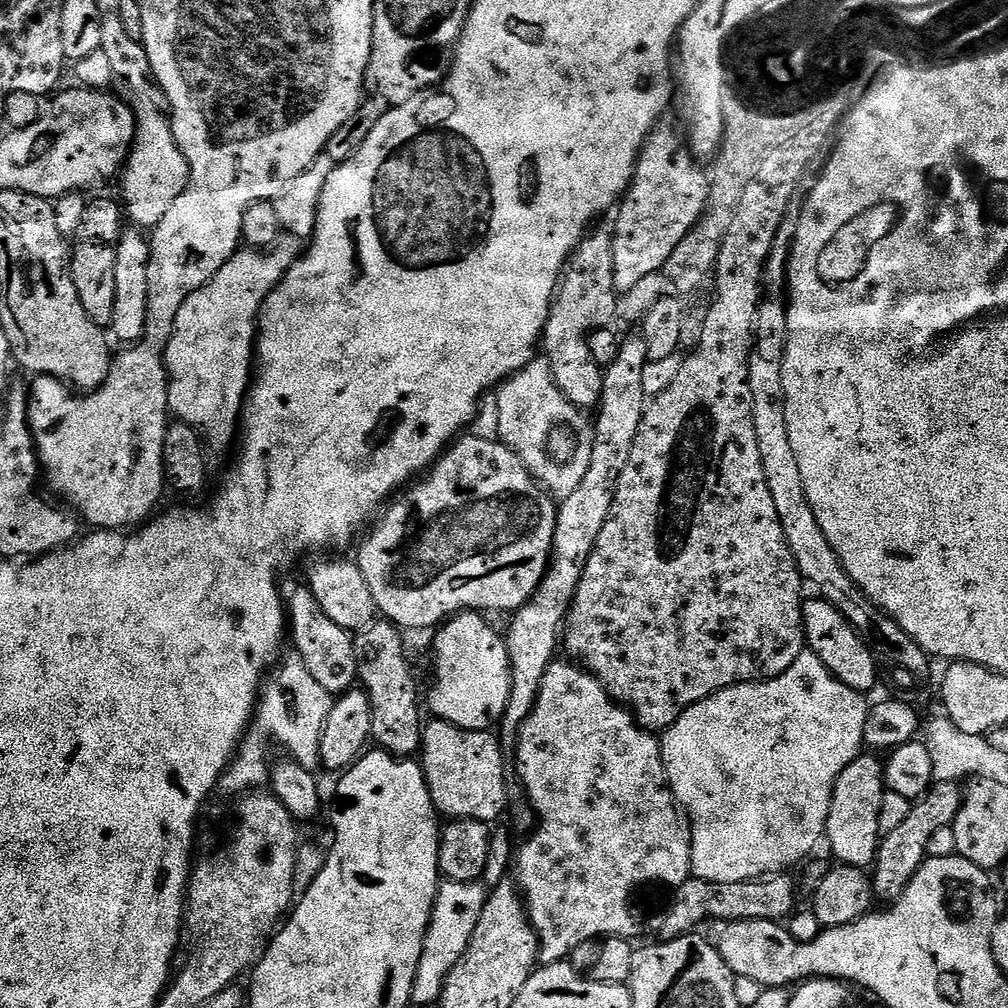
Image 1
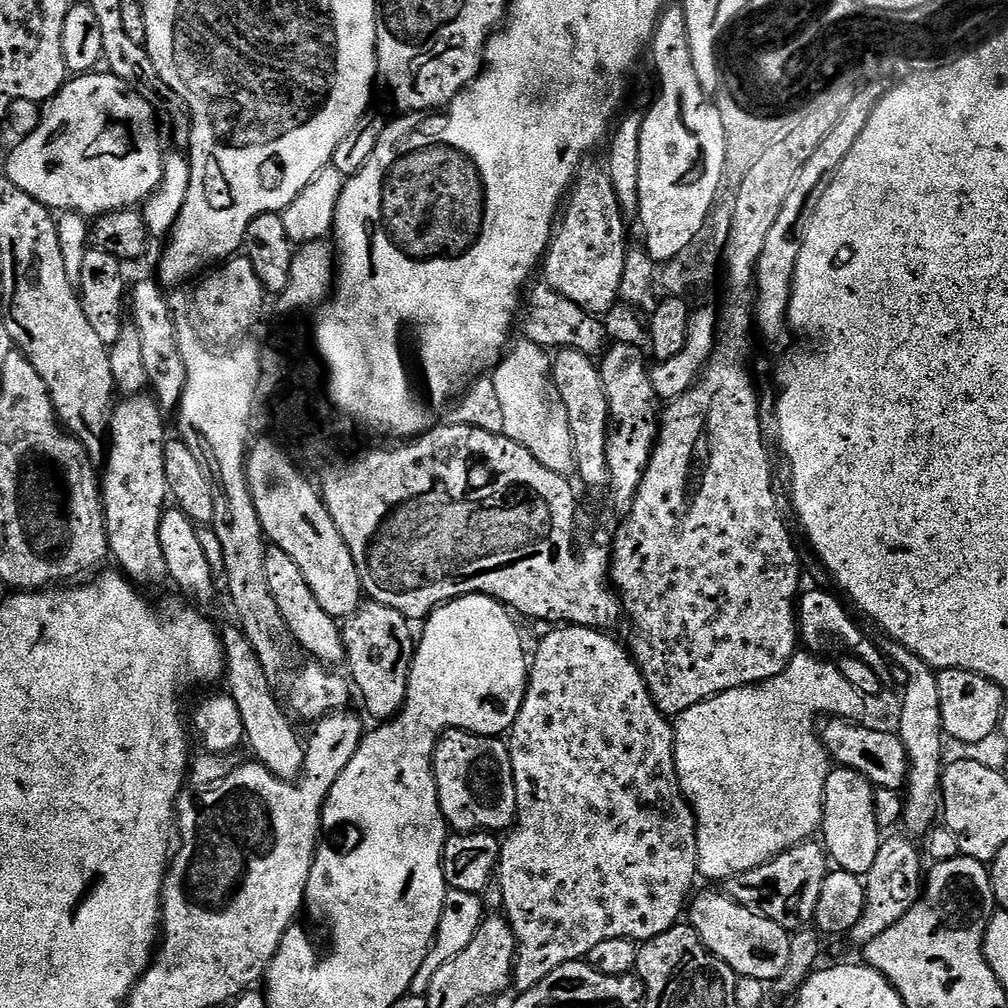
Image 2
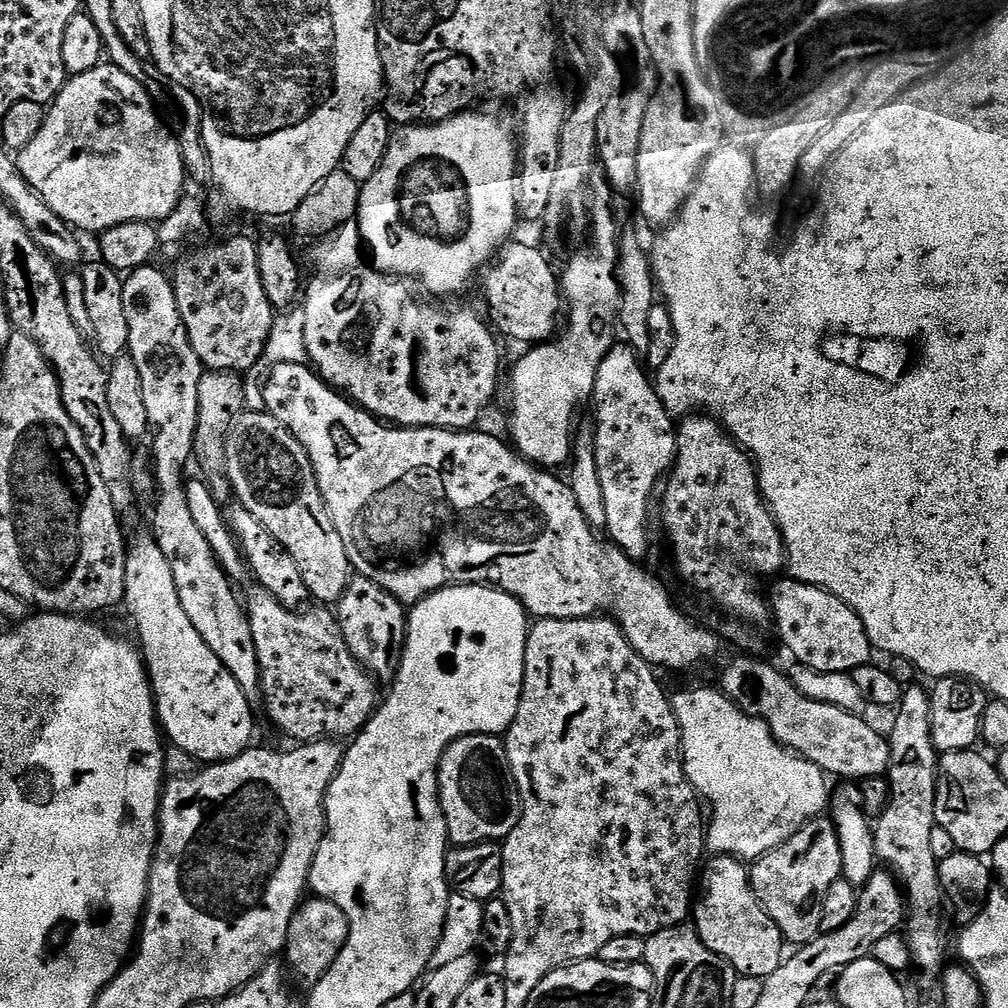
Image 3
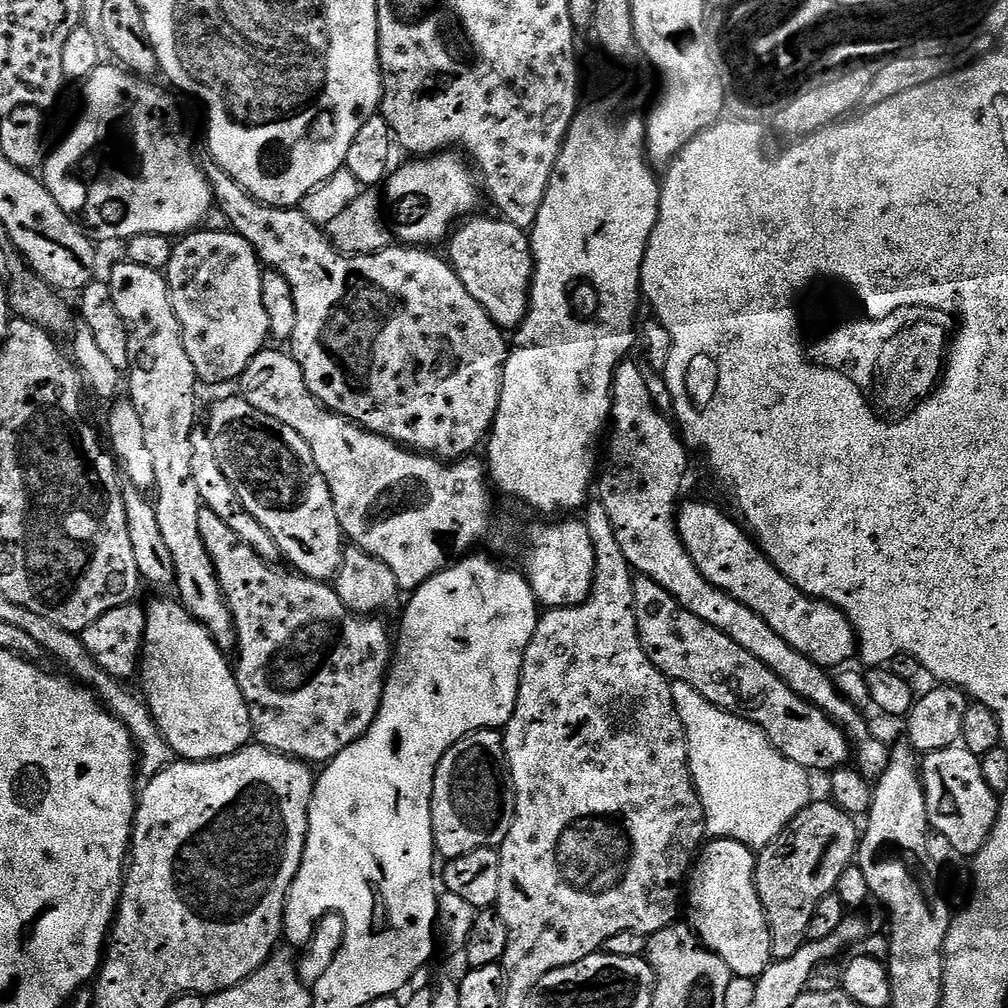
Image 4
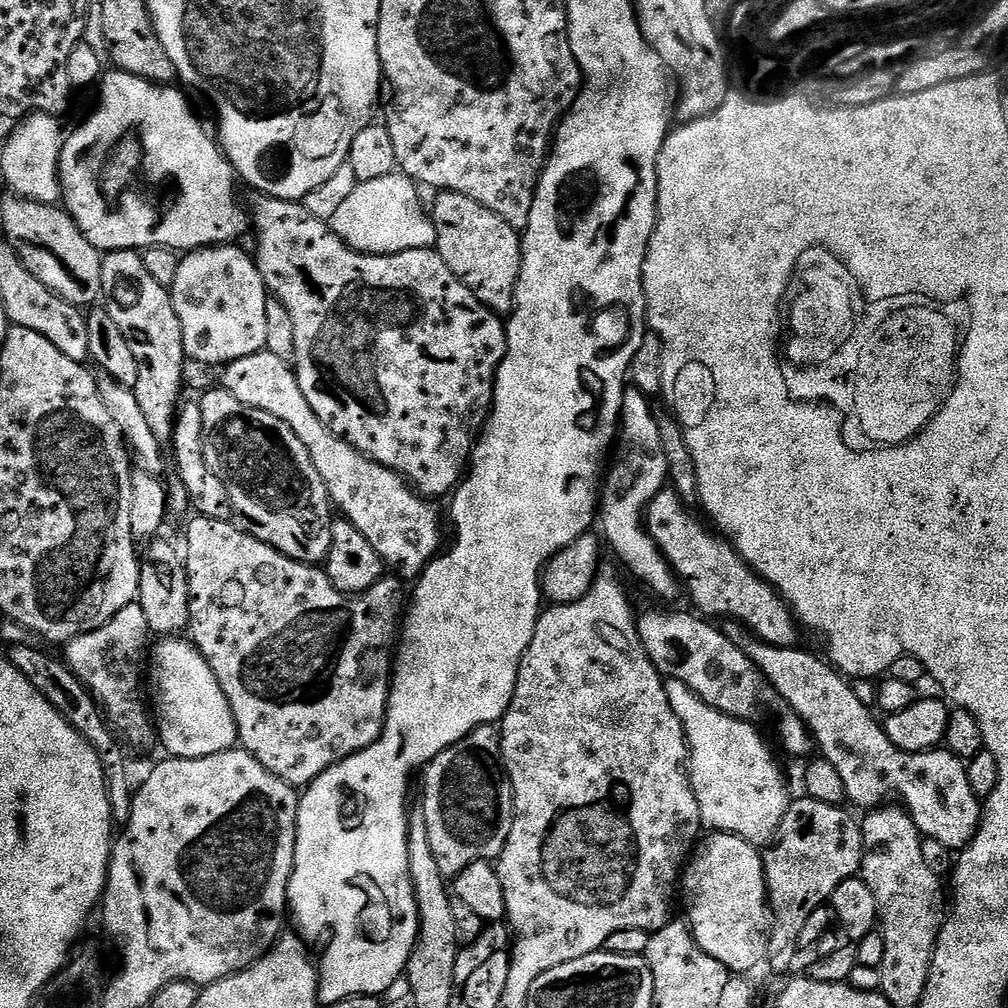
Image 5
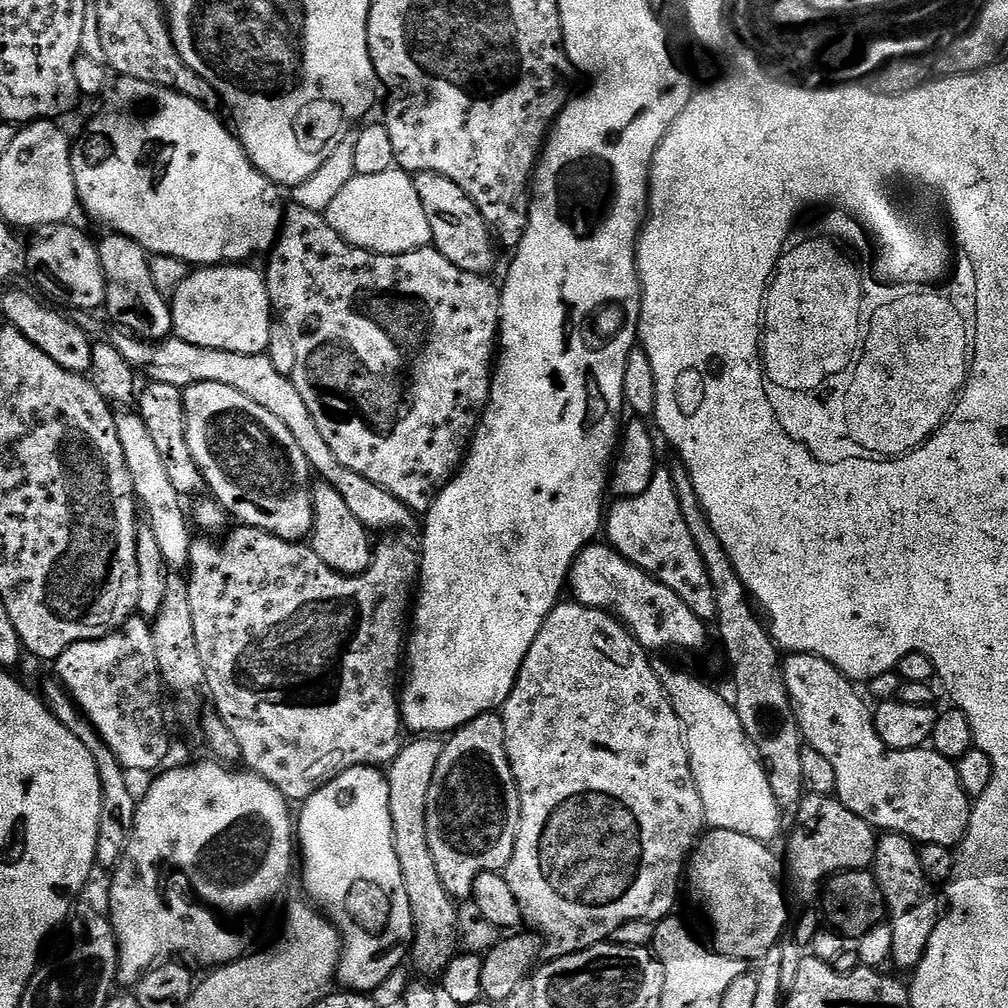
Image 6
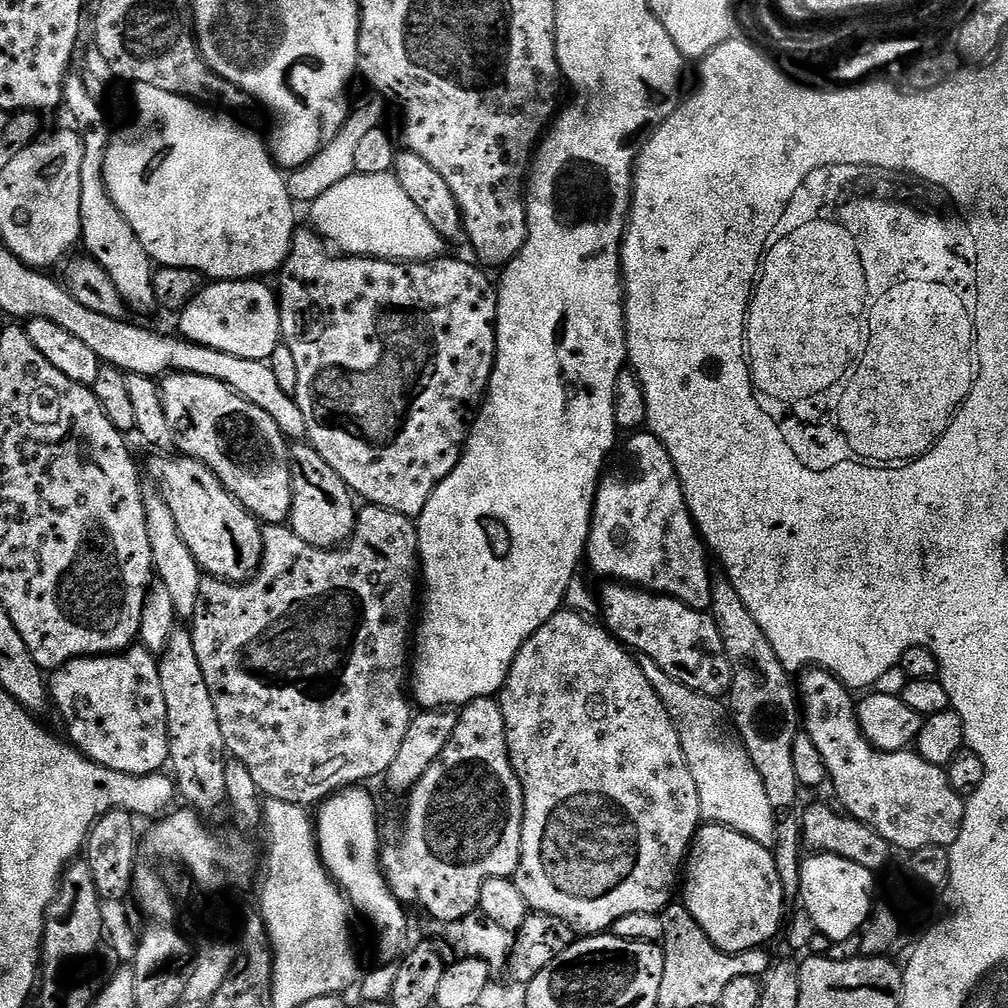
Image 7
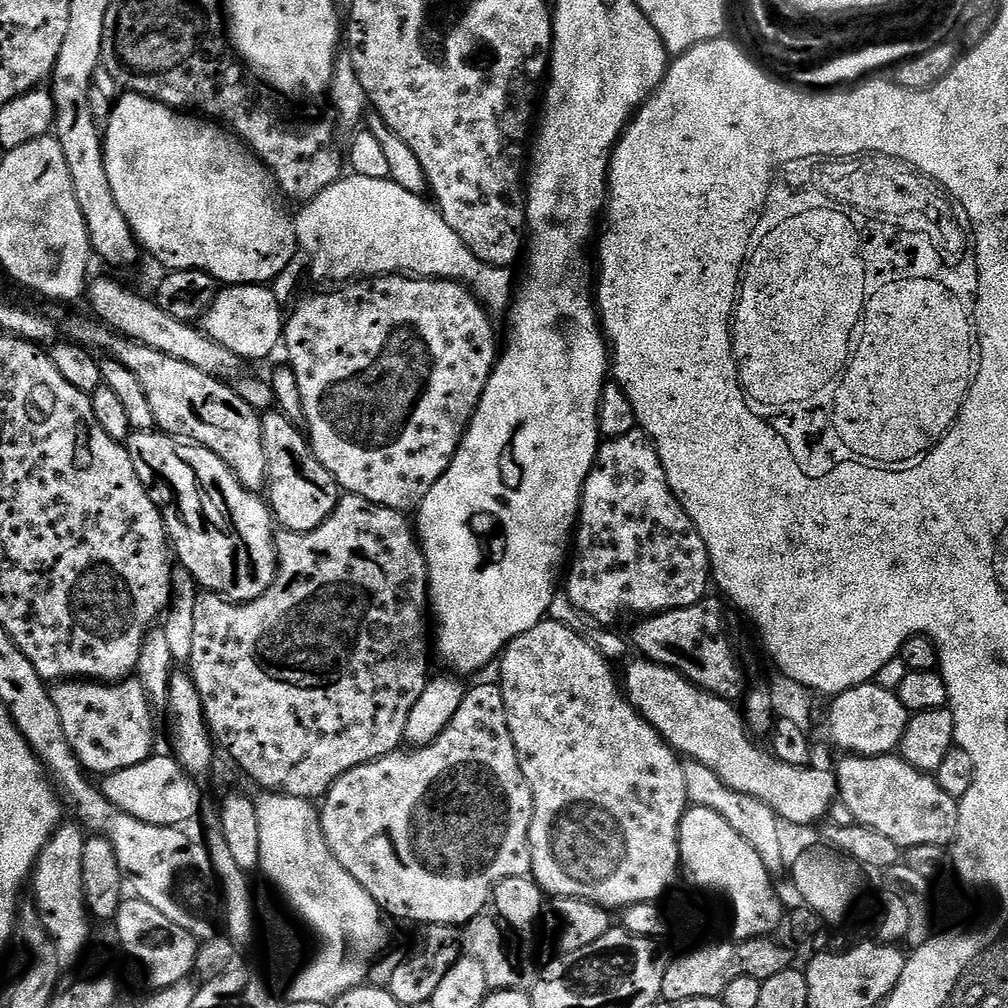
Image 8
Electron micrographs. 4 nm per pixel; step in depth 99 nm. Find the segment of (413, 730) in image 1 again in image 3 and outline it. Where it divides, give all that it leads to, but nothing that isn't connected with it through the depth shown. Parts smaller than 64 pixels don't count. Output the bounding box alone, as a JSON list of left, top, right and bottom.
[334,575,408,682]

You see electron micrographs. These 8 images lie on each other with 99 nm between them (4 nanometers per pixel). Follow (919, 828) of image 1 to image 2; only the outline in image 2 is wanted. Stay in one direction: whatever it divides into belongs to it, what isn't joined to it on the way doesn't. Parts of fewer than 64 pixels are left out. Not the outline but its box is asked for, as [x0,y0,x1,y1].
[850,835,922,946]

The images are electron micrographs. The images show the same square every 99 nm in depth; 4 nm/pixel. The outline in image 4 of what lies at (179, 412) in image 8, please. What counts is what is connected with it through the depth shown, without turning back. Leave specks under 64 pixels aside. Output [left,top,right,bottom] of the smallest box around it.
[206,399,346,581]

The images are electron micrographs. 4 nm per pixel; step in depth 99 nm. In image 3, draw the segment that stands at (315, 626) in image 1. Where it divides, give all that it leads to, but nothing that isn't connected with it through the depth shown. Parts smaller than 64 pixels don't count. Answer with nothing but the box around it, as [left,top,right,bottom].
[226,502,310,610]

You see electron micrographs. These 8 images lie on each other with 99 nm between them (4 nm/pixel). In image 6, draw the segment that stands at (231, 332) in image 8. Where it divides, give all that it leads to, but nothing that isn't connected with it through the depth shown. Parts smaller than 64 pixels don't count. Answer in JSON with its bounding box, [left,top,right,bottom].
[170,264,274,355]

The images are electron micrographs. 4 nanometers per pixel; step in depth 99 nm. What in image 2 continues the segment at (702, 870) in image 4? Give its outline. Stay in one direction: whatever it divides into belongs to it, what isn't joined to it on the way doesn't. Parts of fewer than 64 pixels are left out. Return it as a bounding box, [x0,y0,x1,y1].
[687,892,794,982]

